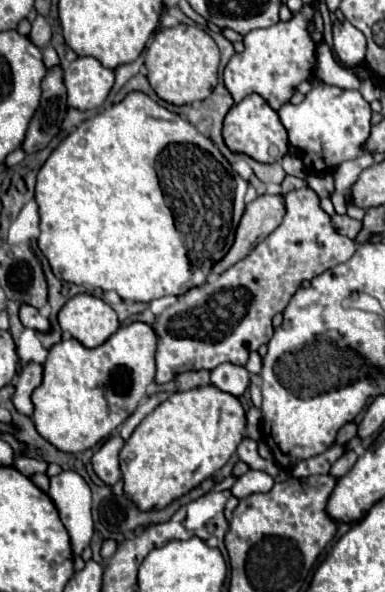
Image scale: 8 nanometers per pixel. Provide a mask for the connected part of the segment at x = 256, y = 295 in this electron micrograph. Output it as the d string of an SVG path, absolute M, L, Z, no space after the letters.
M301 188L285 194L287 214L279 228L271 232L263 242L259 242L243 260L227 268L223 274L211 274L211 278L201 288L191 288L185 296L179 296L177 302L163 310L163 314L153 322L157 334L157 352L155 352L155 382L171 382L177 374L189 370L213 370L223 362L245 366L251 352L257 352L261 344L269 344L273 336L271 318L277 312L283 312L301 286L303 280L313 280L315 276L327 272L329 268L349 260L357 246L347 236L341 236L321 208L319 196L311 188Z

